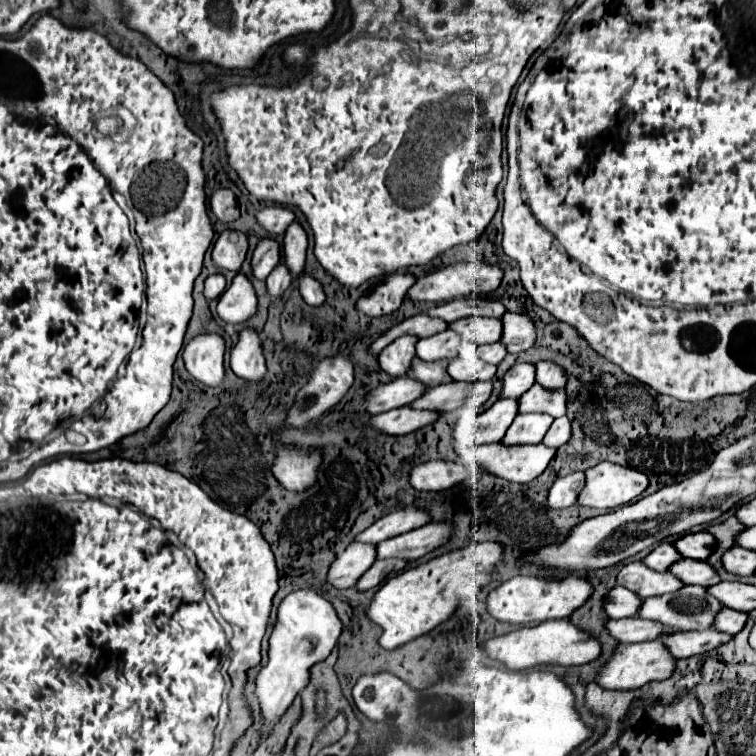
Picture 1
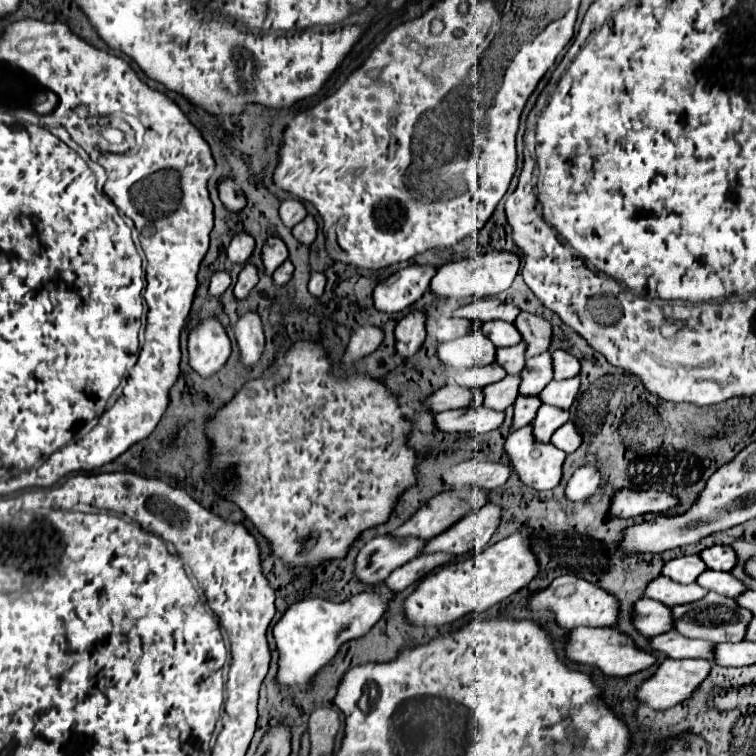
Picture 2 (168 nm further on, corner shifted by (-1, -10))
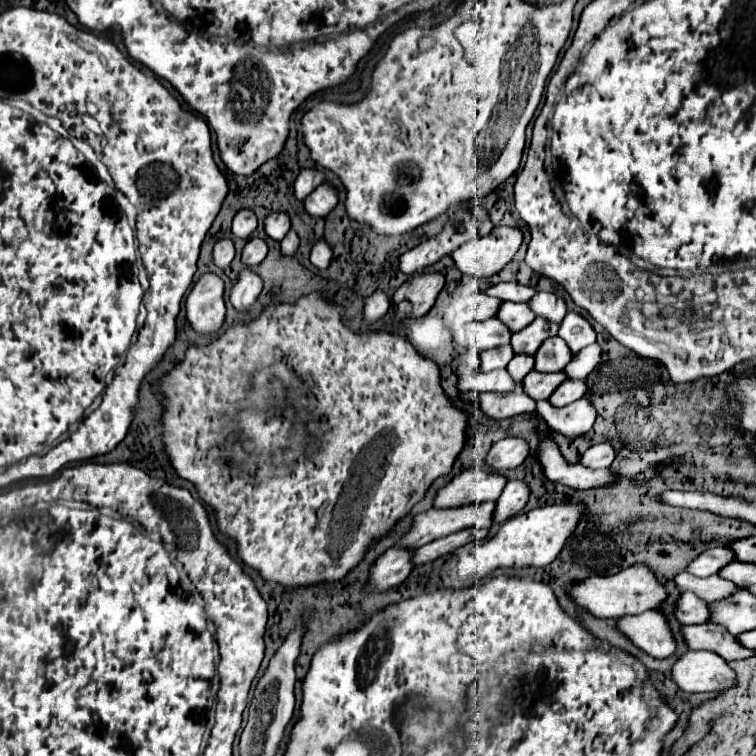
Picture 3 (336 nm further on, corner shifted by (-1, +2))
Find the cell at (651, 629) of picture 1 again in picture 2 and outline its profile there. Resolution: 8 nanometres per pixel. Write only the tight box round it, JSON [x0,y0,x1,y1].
[652,630,714,662]

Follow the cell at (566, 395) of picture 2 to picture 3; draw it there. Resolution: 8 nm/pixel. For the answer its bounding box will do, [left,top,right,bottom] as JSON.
[562,344,600,380]

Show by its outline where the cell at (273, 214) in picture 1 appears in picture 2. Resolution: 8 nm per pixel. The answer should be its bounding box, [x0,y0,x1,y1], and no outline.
[280,198,308,228]

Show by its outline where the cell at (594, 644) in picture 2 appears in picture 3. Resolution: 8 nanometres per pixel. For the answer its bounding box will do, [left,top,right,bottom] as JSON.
[616,610,676,658]

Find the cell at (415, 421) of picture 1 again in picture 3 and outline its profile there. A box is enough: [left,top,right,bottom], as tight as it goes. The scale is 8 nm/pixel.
[476,390,536,420]

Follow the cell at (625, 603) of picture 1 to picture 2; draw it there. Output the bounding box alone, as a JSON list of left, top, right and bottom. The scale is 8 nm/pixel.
[634,598,674,638]

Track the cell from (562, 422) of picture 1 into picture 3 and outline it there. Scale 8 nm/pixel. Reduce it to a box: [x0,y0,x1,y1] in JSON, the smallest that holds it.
[536,398,596,438]

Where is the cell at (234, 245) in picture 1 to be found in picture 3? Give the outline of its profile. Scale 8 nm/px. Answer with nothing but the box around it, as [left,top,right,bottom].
[232,210,256,240]

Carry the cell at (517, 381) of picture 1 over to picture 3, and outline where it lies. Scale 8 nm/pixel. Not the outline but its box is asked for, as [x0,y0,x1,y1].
[534,336,570,372]

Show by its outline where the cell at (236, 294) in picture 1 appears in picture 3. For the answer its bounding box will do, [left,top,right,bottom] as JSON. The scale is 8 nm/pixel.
[242,238,268,268]

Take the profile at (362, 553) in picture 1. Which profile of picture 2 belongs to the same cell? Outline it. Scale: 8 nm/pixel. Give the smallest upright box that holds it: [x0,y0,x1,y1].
[356,536,426,586]

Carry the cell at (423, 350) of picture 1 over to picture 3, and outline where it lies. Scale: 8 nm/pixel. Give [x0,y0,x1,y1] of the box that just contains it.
[466,318,512,350]

